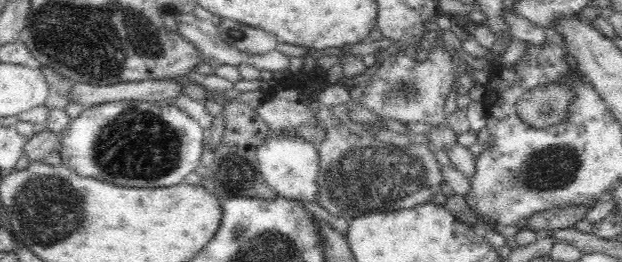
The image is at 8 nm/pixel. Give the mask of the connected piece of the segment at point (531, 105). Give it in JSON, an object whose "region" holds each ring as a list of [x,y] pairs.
{"region":[[[565,54],[564,60],[572,68],[570,73],[566,73],[568,79],[558,79],[556,83],[538,85],[516,103],[520,119],[532,128],[544,129],[562,124],[568,119],[568,111],[570,111],[572,101],[576,99],[573,81],[584,75],[579,71],[573,57]]]}

